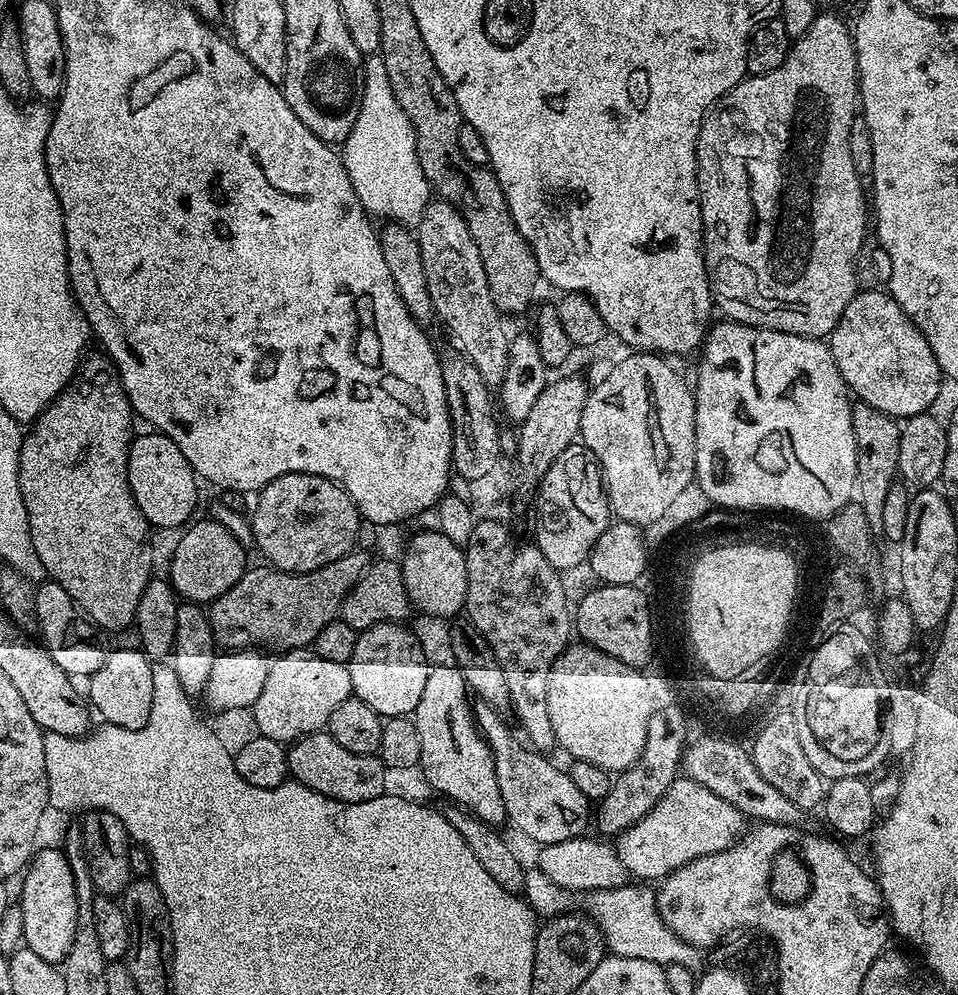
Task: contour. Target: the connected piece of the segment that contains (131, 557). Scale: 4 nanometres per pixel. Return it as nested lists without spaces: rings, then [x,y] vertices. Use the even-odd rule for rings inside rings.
[[[89,355],[82,364],[82,376],[84,372],[84,384],[73,382],[48,405],[48,409],[36,419],[27,429],[26,435],[20,442],[20,489],[22,490],[22,502],[26,502],[26,514],[30,518],[30,538],[38,558],[42,558],[42,566],[45,573],[70,594],[76,607],[96,625],[97,629],[124,628],[133,623],[138,610],[138,598],[142,598],[142,590],[148,585],[153,575],[154,567],[151,560],[151,546],[149,544],[150,525],[148,520],[138,510],[138,502],[134,502],[134,494],[130,490],[128,481],[128,448],[132,445],[134,431],[132,432],[132,420],[134,413],[132,404],[128,401],[128,395],[120,384],[120,373],[116,371],[116,365],[108,359],[107,355]]]

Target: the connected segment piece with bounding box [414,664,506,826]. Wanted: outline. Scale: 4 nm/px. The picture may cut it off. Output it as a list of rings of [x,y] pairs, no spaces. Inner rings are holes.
[[[451,664],[429,667],[426,686],[422,690],[422,698],[418,698],[418,706],[414,719],[418,726],[418,739],[422,741],[422,754],[419,767],[425,772],[433,793],[441,792],[451,803],[467,809],[473,816],[493,826],[505,823],[502,794],[498,790],[498,774],[494,774],[494,758],[485,742],[484,736],[476,726],[473,705],[468,705],[470,691],[459,669]]]

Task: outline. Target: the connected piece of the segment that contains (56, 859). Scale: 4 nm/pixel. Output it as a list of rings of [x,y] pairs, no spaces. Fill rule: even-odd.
[[[59,847],[44,848],[33,855],[23,873],[21,890],[23,943],[38,958],[59,965],[67,956],[75,940],[75,922],[78,917],[78,899],[75,897],[74,875],[70,864]]]

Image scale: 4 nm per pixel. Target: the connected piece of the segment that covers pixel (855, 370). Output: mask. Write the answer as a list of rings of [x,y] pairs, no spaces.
[[[857,291],[831,334],[830,347],[849,393],[882,414],[893,418],[922,415],[940,396],[942,373],[930,342],[887,291]]]

